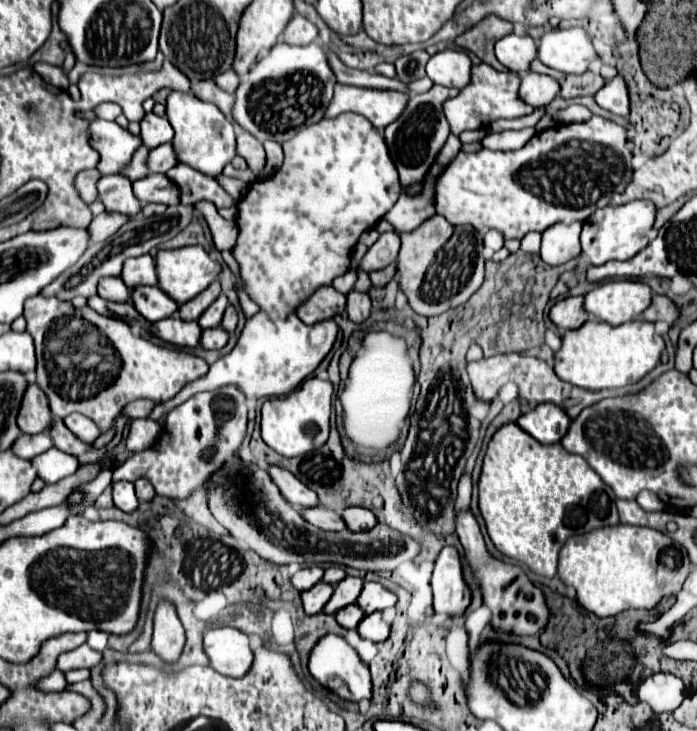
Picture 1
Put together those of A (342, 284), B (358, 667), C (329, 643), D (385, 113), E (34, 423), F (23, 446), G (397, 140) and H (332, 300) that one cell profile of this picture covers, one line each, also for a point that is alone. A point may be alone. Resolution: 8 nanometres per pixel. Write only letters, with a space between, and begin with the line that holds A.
A
B C
D
E
F
G
H

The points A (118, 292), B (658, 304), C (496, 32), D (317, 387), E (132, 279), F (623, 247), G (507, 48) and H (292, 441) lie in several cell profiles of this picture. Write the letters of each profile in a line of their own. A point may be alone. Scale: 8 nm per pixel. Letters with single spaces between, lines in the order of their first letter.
A
B
C
D H
E
F
G

